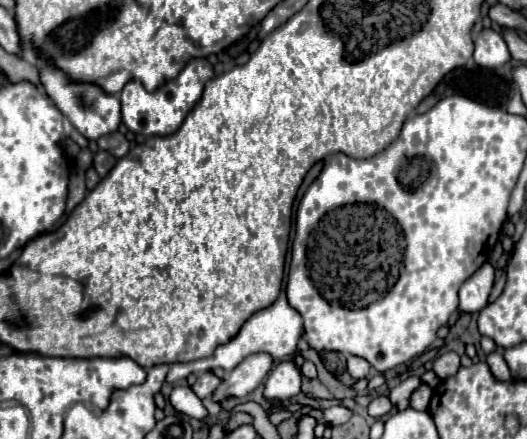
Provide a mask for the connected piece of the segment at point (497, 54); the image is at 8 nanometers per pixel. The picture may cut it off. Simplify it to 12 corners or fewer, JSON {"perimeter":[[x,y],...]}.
{"perimeter":[[486,28],[474,38],[474,62],[498,68],[510,60],[504,38]]}

